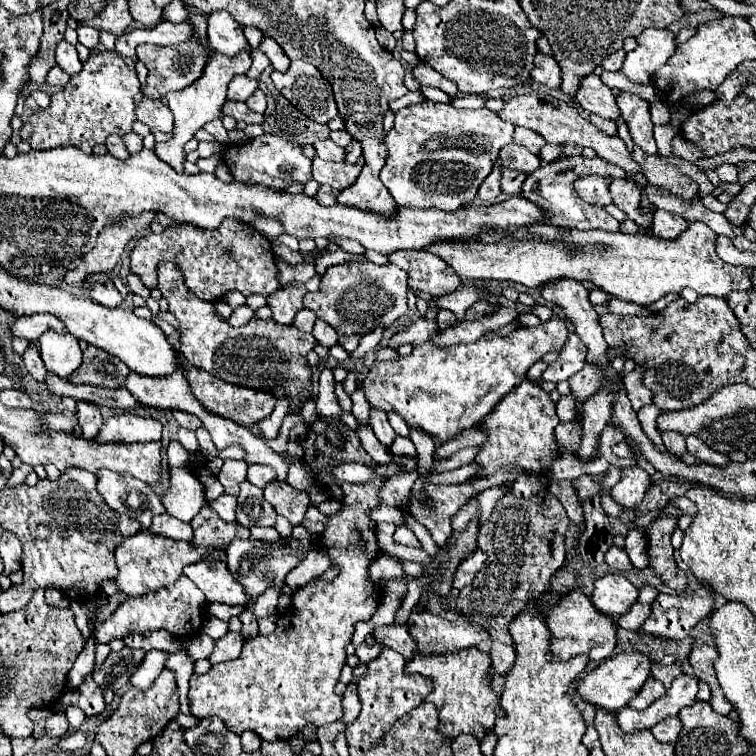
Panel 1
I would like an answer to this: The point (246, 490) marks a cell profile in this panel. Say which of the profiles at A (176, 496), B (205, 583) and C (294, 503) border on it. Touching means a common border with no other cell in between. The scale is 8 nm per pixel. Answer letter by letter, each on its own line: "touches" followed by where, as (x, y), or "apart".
A: apart
B: apart
C: touches (269, 502)

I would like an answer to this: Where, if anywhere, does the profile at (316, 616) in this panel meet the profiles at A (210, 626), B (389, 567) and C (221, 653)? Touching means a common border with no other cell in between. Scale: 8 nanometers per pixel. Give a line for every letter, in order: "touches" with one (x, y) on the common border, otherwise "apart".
A: apart
B: touches (367, 573)
C: touches (232, 658)

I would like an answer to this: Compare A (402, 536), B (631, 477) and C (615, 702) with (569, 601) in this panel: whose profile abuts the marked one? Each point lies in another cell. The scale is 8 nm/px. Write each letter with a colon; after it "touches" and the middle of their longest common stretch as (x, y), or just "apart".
A: apart
B: apart
C: touches (607, 657)

